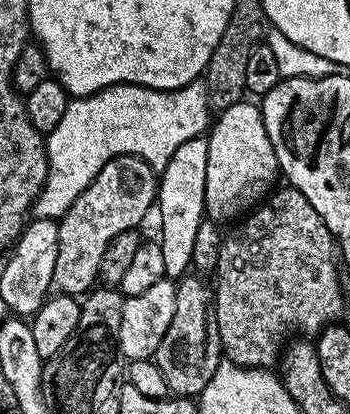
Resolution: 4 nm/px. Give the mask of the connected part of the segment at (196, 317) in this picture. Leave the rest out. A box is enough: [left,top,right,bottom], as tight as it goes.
[153,274,221,398]

